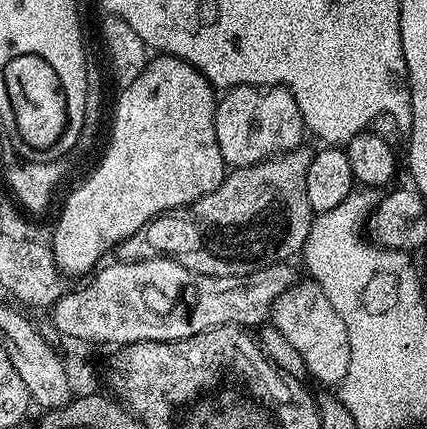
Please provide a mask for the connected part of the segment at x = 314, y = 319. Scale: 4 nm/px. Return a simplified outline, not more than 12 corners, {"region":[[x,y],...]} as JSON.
{"region":[[294,282],[271,323],[322,388],[347,377],[343,317],[318,283]]}

